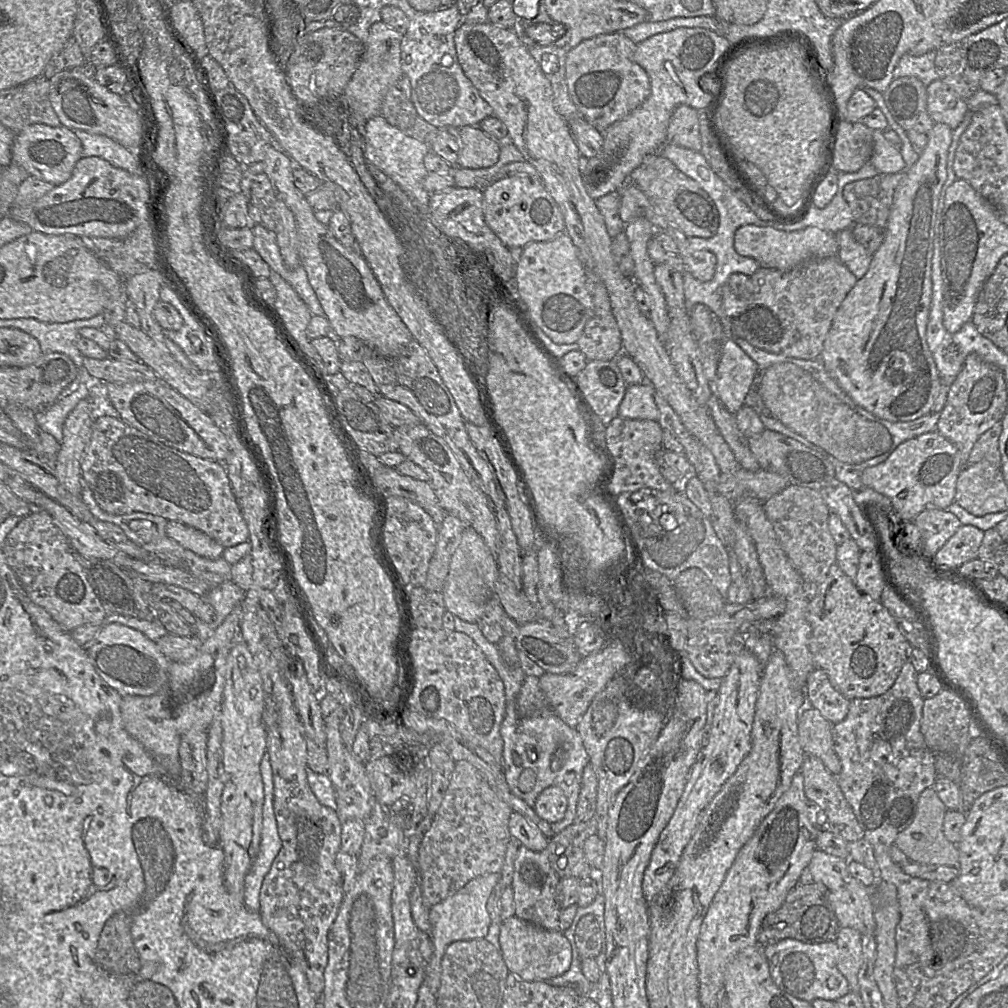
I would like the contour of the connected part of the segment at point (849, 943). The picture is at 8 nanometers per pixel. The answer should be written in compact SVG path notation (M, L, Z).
M840 928L835 941L839 948L837 967L847 979L850 991L859 993L858 973L862 965L861 934L853 928Z

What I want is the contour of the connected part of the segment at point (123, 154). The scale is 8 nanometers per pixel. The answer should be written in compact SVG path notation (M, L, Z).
M71 129L82 144L82 157L96 156L112 166L139 175L136 151L129 151L113 139L99 134L92 134L79 129Z

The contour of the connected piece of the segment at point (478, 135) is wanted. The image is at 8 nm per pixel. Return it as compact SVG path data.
M463 126L459 131L461 149L458 167L481 169L496 165L501 149L499 141L487 135L479 126Z

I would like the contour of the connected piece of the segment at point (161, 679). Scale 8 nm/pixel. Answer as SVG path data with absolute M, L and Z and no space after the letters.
M115 623L104 626L89 642L87 653L100 677L120 696L151 696L161 692L168 683L170 660L161 652L155 641L128 626Z

